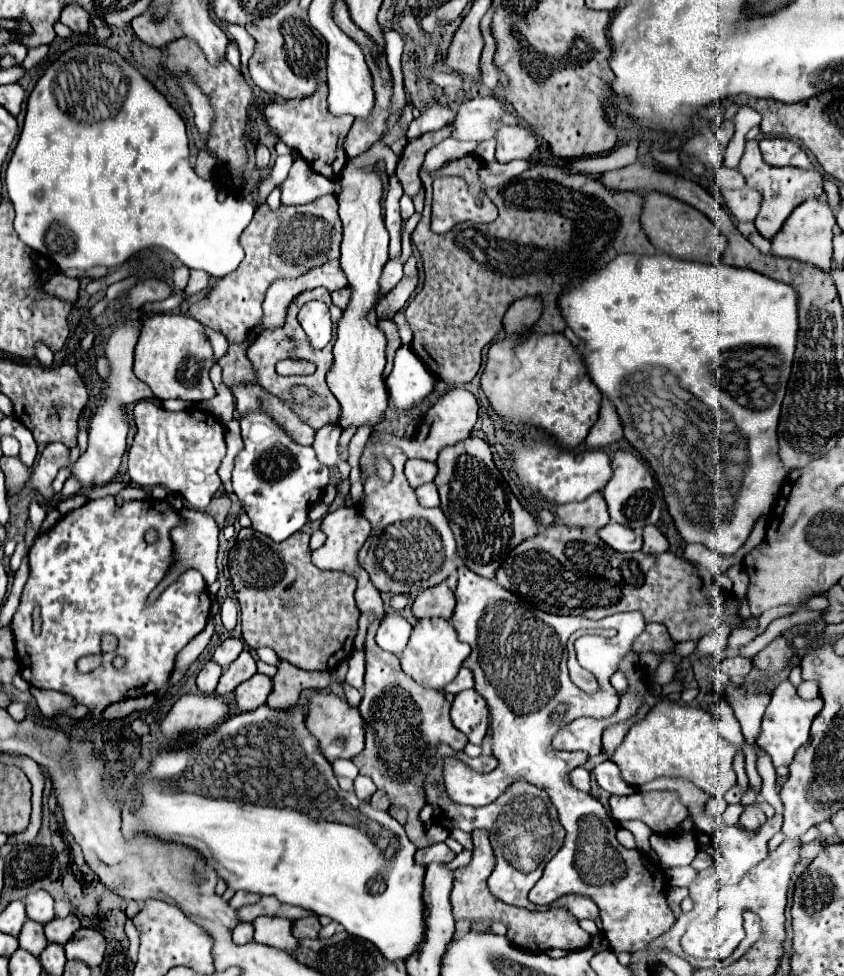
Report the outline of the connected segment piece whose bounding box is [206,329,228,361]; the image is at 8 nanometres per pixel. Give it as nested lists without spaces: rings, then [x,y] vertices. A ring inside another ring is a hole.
[[[206,329],[206,333],[208,333],[208,337],[210,337],[210,341],[212,341],[214,349],[216,349],[216,355],[214,355],[214,359],[218,361],[220,357],[224,357],[224,355],[226,355],[226,351],[228,351],[228,341],[224,339],[224,335],[220,337],[218,333],[214,333],[214,331],[210,331],[210,329]]]

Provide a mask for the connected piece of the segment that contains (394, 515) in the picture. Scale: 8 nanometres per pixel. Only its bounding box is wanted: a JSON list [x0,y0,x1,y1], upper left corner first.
[358,443,456,595]

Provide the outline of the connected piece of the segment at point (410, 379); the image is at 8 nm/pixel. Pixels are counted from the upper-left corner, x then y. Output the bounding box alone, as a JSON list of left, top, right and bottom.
[386,345,436,413]

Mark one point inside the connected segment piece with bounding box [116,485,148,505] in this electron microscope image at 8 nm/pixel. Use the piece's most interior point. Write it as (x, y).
(129, 493)

